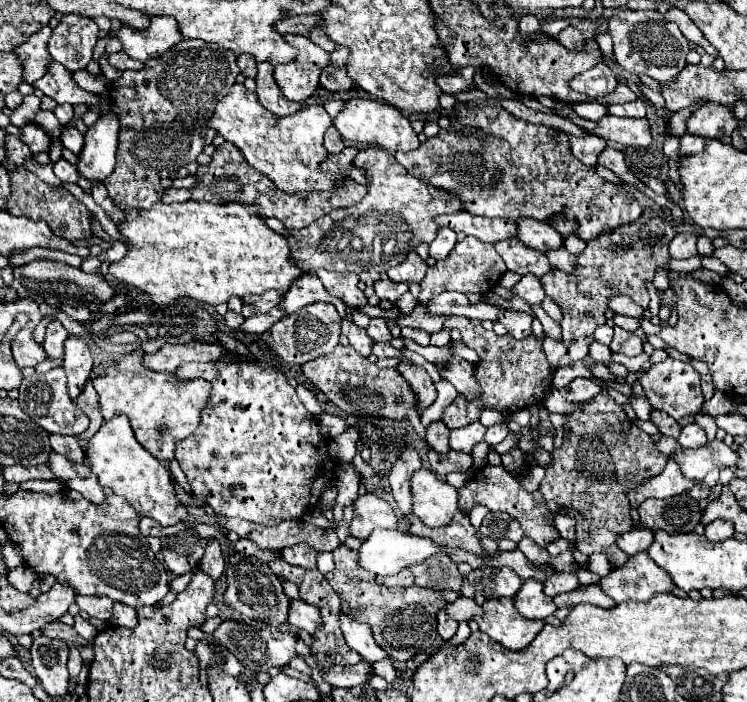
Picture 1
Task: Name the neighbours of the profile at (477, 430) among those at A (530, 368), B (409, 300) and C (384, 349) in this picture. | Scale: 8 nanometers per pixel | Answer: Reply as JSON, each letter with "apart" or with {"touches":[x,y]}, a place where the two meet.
{"A":{"touches":[464,425]},"B":"apart","C":"apart"}

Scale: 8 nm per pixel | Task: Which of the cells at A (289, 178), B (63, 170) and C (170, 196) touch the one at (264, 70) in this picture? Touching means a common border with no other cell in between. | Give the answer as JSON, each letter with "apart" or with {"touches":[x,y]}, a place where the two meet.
{"A":{"touches":[274,114]},"B":"apart","C":"apart"}

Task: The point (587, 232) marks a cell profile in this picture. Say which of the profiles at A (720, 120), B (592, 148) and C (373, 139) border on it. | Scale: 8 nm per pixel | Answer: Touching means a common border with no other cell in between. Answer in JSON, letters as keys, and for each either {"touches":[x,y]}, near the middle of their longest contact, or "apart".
{"A":"apart","B":{"touches":[577,157]},"C":{"touches":[407,151]}}

